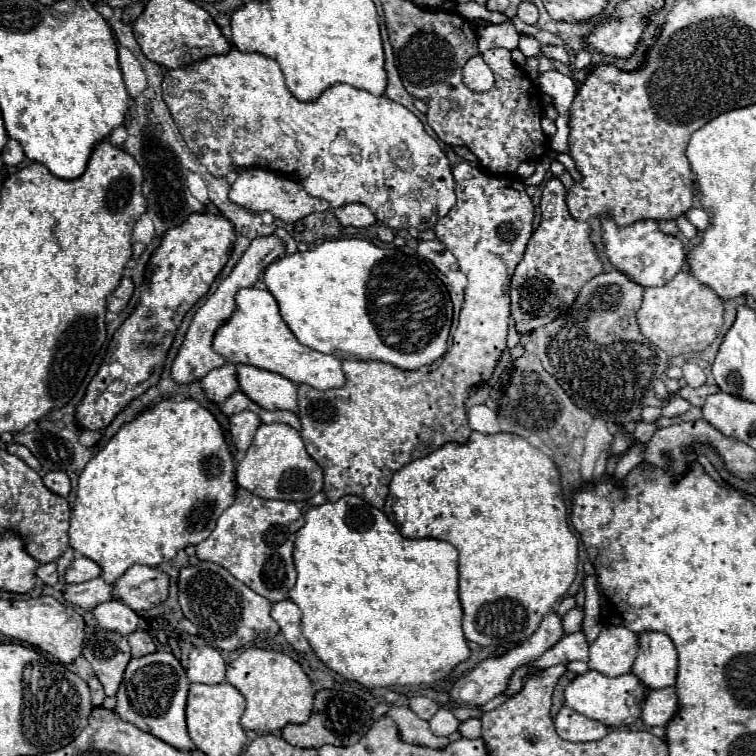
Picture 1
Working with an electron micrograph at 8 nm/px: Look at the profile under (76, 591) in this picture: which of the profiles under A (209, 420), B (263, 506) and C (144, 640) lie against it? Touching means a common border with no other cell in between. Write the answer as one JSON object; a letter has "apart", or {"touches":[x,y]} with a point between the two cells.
{"A":{"touches":[106,581]},"B":"apart","C":"apart"}

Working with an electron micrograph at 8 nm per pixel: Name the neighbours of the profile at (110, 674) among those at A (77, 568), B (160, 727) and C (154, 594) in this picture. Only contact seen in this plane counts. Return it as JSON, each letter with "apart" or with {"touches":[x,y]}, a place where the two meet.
{"A":"apart","B":{"touches":[122,677]},"C":"apart"}

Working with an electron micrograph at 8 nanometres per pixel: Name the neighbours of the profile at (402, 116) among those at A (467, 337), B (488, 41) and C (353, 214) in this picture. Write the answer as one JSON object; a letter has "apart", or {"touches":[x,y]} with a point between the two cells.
{"A":{"touches":[455,198]},"B":"apart","C":{"touches":[360,203]}}

